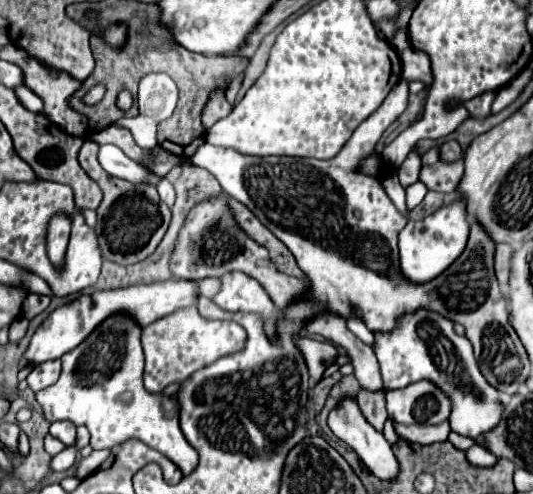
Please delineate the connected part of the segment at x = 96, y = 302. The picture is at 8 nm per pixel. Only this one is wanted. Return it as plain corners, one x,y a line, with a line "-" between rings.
170,279
170,281
162,281
162,283
132,285
132,287
124,287
124,289
110,289
110,291
96,291
92,295
80,295
74,301
60,305
58,309
54,309
48,315
48,319
34,333
24,359
34,361
38,365
42,361
62,357
64,353
72,351
78,343
82,343
82,339
86,339
88,333
92,333
92,329
98,323
102,323
108,315
118,313
118,311
132,315
142,327
146,327
148,323
152,323
178,308
196,305
198,294
198,283
194,283
190,279

